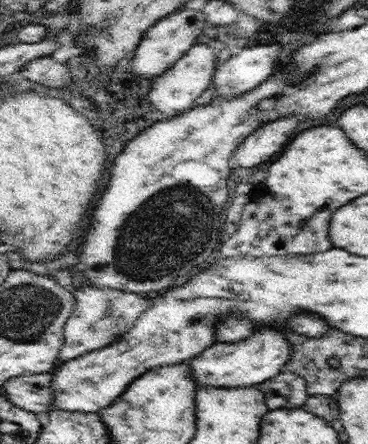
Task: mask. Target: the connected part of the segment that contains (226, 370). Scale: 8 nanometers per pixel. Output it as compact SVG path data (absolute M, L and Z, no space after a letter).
M260 330L252 340L242 344L216 344L198 358L192 360L192 374L200 386L218 386L218 388L238 388L238 386L256 386L276 378L286 370L288 361L294 357L294 346L286 340L282 330Z

